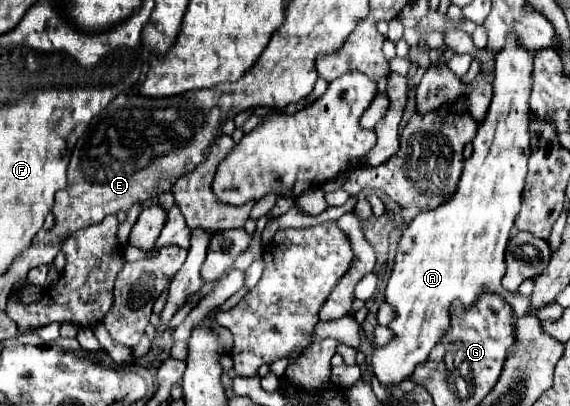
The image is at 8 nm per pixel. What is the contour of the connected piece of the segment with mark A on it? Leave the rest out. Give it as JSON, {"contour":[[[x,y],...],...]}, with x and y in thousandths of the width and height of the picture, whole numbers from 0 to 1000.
{"contour":[[[898,76],[888,86],[884,121],[870,131],[867,145],[867,239],[828,342],[832,372],[814,397],[800,470],[772,510],[730,530],[698,599],[691,663],[677,707],[677,746],[695,761],[695,786],[684,796],[695,830],[653,874],[656,924],[677,953],[709,938],[726,904],[754,874],[758,855],[789,800],[786,756],[796,741],[825,751],[846,717],[863,717],[895,746],[905,781],[919,781],[933,761],[930,732],[884,717],[877,687],[884,677],[884,613],[912,520],[926,431],[926,249],[933,224],[937,126],[916,116],[909,81]]]}

